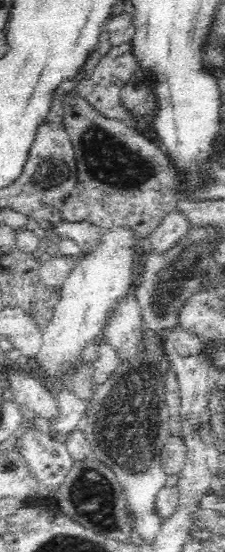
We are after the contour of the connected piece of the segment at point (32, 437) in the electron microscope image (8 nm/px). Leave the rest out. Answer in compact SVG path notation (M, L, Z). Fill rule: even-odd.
M30 427L19 440L16 448L30 463L32 472L41 483L36 500L54 495L60 483L64 481L66 470L73 463L73 456L65 443L58 443L54 438L41 436L34 427Z

